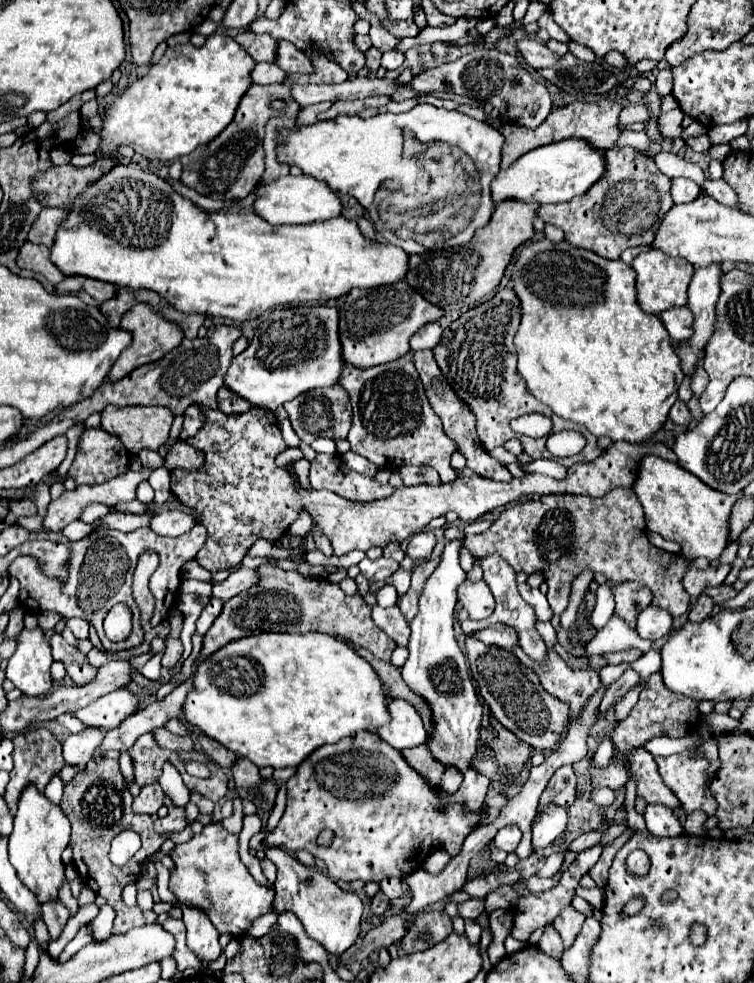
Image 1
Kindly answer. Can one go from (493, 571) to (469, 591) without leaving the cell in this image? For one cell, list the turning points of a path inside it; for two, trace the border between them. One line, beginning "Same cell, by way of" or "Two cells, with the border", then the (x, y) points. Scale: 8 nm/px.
Two cells, with the border (469, 618), (474, 621), (480, 621), (489, 618), (495, 610), (494, 597), (492, 592), (490, 592), (490, 588), (487, 587), (483, 580)

